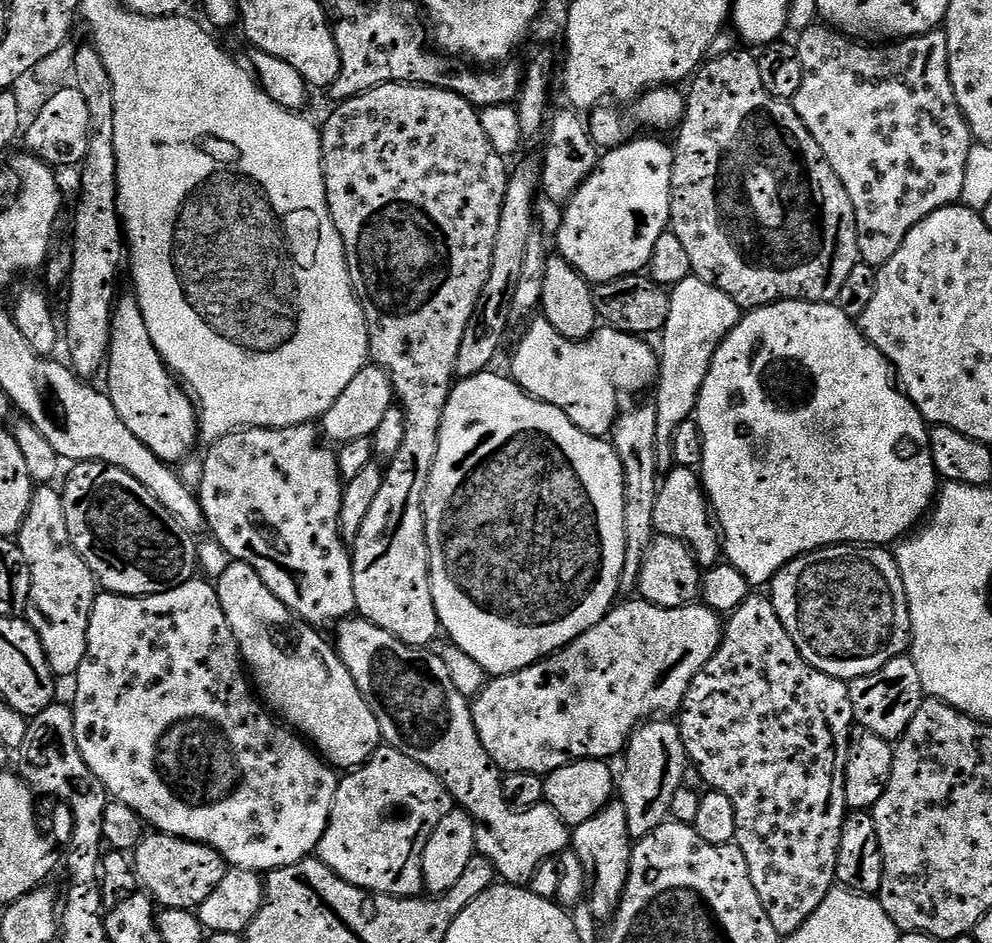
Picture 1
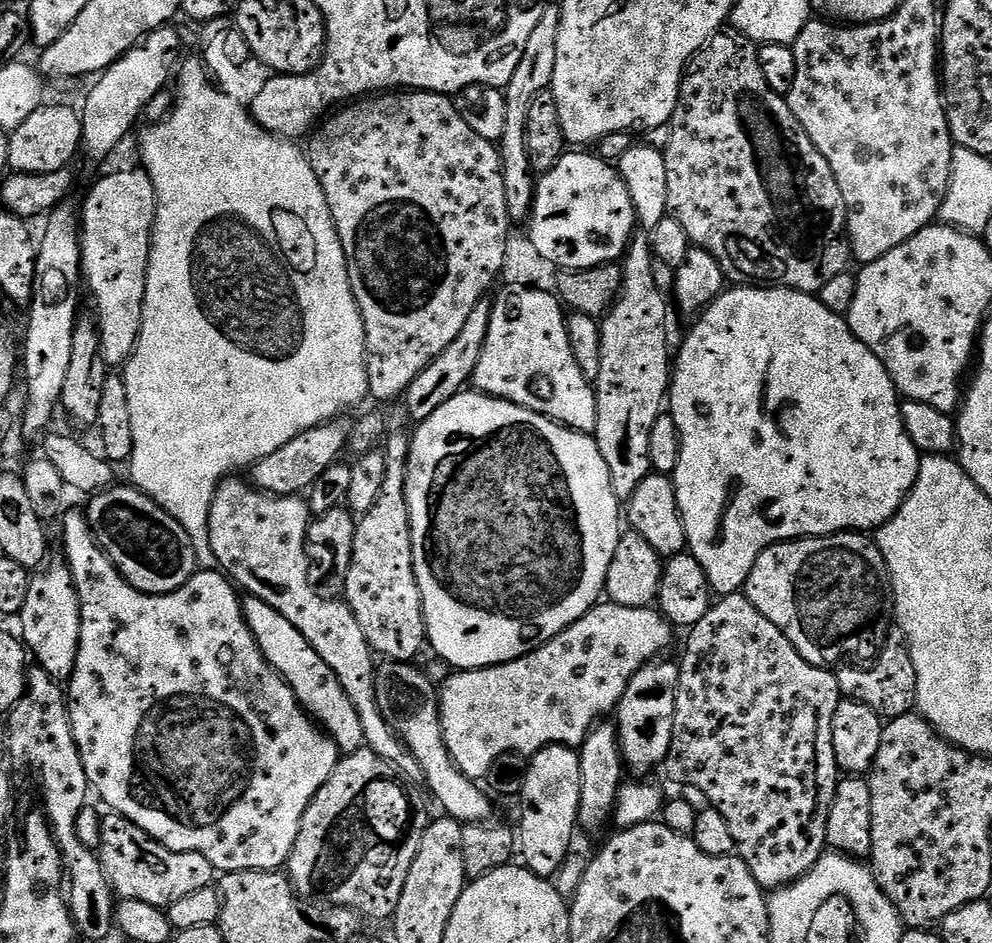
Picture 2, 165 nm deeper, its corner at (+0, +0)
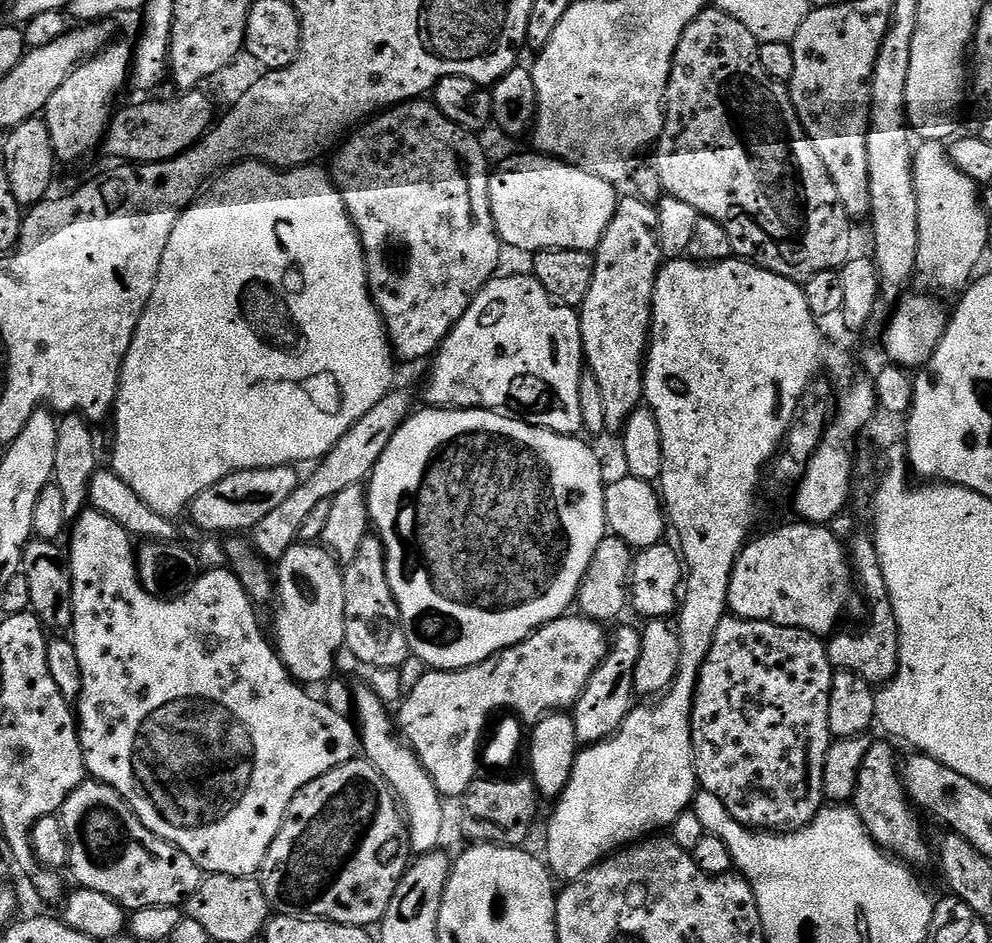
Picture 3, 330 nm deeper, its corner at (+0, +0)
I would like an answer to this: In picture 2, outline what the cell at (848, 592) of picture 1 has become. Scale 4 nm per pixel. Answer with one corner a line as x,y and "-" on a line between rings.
840,532
836,536
809,536
806,540
786,540
767,548
754,562
745,582
743,595
810,662
819,668
840,666
845,662
872,662
884,649
888,641
890,627
894,620
890,611
890,585
888,568
875,539
859,532

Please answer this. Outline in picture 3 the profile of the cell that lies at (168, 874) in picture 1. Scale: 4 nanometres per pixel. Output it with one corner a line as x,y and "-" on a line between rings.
85,779
66,798
59,810
60,825
68,838
68,868
79,887
98,890
125,910
135,910
146,906
175,908
183,905
188,897
198,890
202,879
199,866
176,844
163,840
154,834
134,814
132,807
118,794
118,790
101,780

